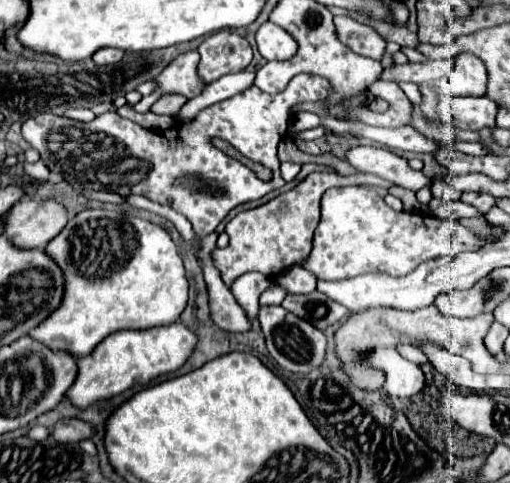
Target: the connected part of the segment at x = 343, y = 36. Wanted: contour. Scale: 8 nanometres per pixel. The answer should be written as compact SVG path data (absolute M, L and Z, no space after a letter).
M335 16L335 32L341 44L355 54L381 60L385 56L385 40L367 24L361 24L349 16Z

